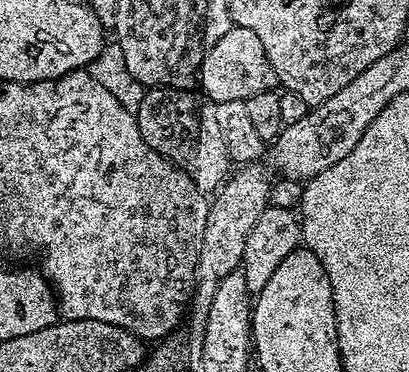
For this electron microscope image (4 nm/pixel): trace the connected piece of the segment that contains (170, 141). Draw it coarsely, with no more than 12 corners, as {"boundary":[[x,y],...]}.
{"boundary":[[149,87],[142,138],[200,192],[228,179],[222,130],[192,90]]}

